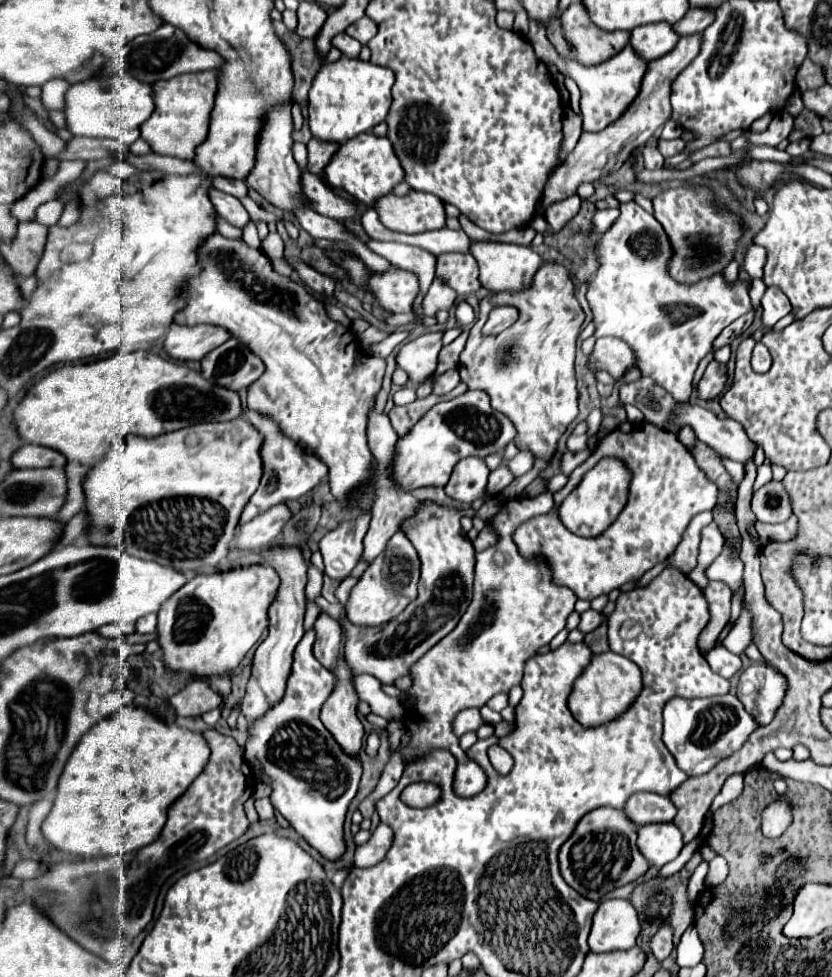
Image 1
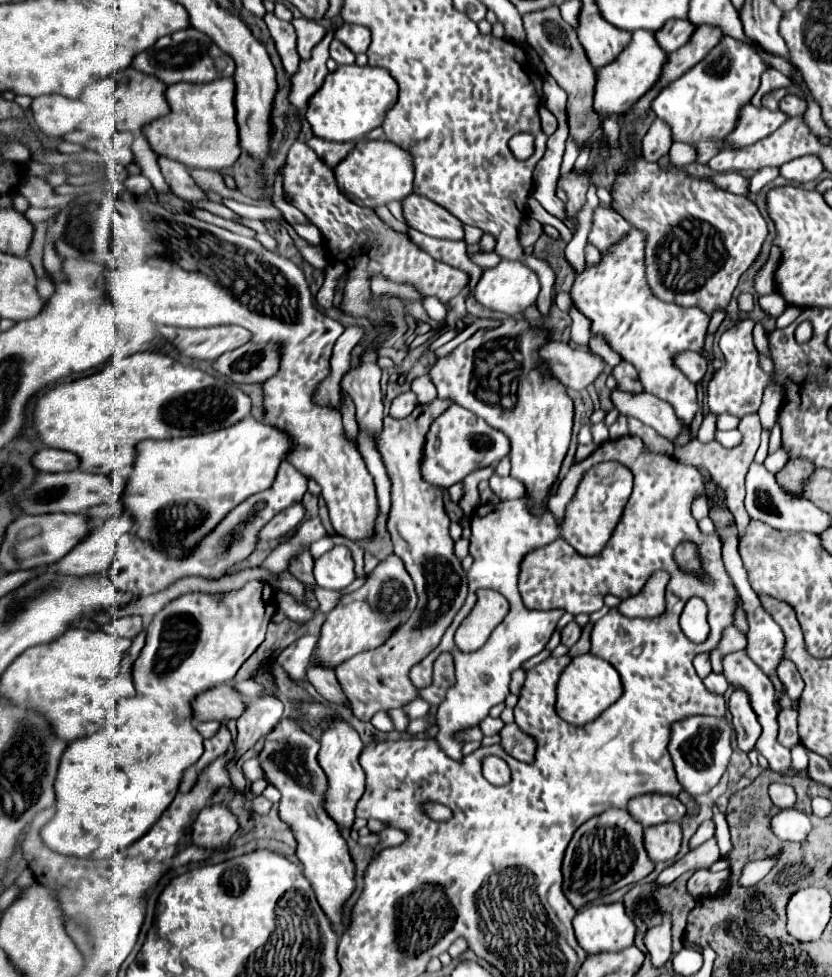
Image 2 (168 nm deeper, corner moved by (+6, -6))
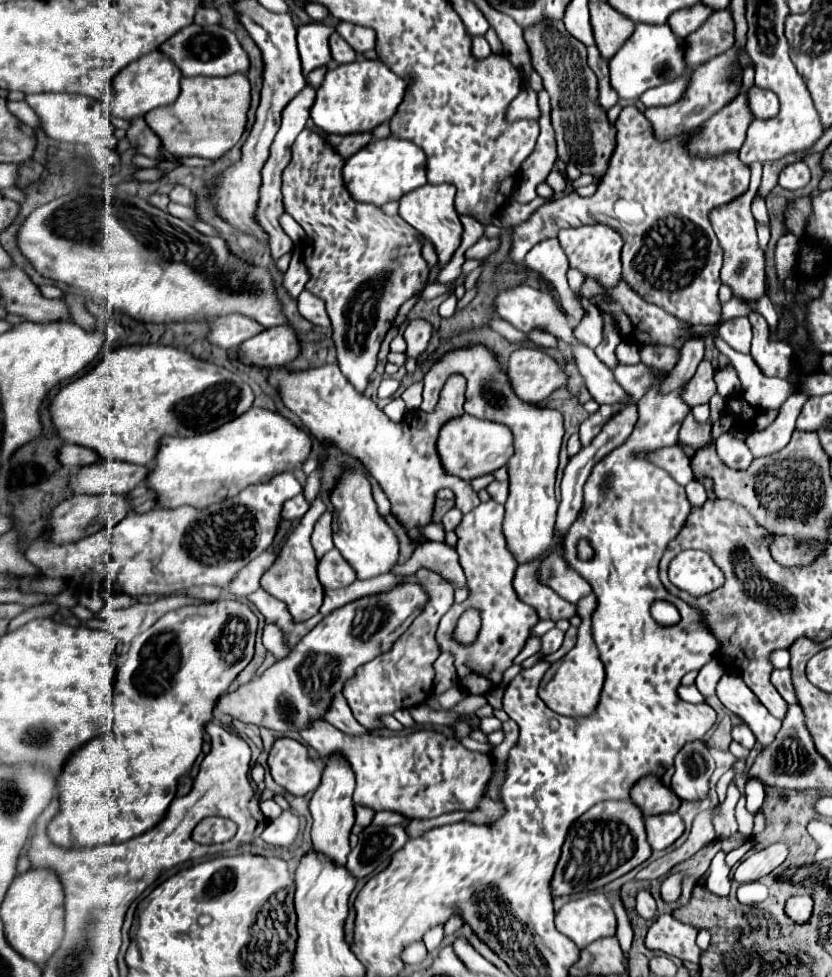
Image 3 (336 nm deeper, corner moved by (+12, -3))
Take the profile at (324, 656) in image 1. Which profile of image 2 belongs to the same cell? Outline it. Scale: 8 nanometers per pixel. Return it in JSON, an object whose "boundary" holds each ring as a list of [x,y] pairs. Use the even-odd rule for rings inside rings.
{"boundary":[[[310,666],[306,678],[308,678],[308,682],[316,688],[316,692],[318,692],[324,700],[334,702],[334,704],[340,704],[340,706],[350,706],[348,698],[346,698],[344,692],[342,692],[340,682],[336,680],[334,670],[324,670],[322,666]]]}

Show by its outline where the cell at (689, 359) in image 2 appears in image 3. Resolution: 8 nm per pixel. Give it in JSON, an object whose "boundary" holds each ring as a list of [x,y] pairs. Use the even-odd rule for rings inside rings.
{"boundary":[[[666,345],[642,347],[640,349],[640,359],[648,367],[654,367],[654,369],[660,369],[660,371],[672,371],[680,361],[680,349],[666,347]]]}

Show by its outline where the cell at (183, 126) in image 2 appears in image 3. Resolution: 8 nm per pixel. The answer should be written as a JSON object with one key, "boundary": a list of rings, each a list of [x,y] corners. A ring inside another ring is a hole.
{"boundary":[[[234,73],[230,77],[184,77],[180,81],[178,99],[168,107],[146,113],[144,119],[170,155],[220,159],[240,141],[248,107],[250,83],[244,73]]]}

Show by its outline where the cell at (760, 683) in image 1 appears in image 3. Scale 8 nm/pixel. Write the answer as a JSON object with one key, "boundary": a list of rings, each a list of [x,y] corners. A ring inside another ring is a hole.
{"boundary":[[[738,723],[732,727],[732,739],[738,741],[742,747],[748,747],[748,749],[752,749],[756,743],[756,739],[754,739],[754,735],[746,723]]]}

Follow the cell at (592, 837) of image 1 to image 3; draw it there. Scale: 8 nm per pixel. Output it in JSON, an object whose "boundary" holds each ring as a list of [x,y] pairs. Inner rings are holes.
{"boundary":[[[632,801],[598,803],[586,815],[580,815],[562,845],[562,857],[552,879],[552,895],[574,895],[588,889],[598,889],[642,865],[652,855],[646,841],[644,819]]]}

